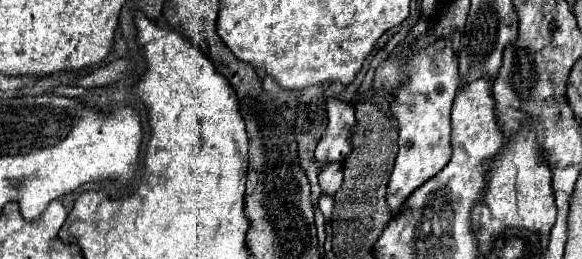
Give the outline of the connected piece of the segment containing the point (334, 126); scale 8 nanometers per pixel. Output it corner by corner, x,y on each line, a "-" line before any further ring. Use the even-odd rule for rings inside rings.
337,99
327,101
327,131
315,149
315,159
325,161
343,161
351,153
351,137
355,127
355,109
353,105
341,103

